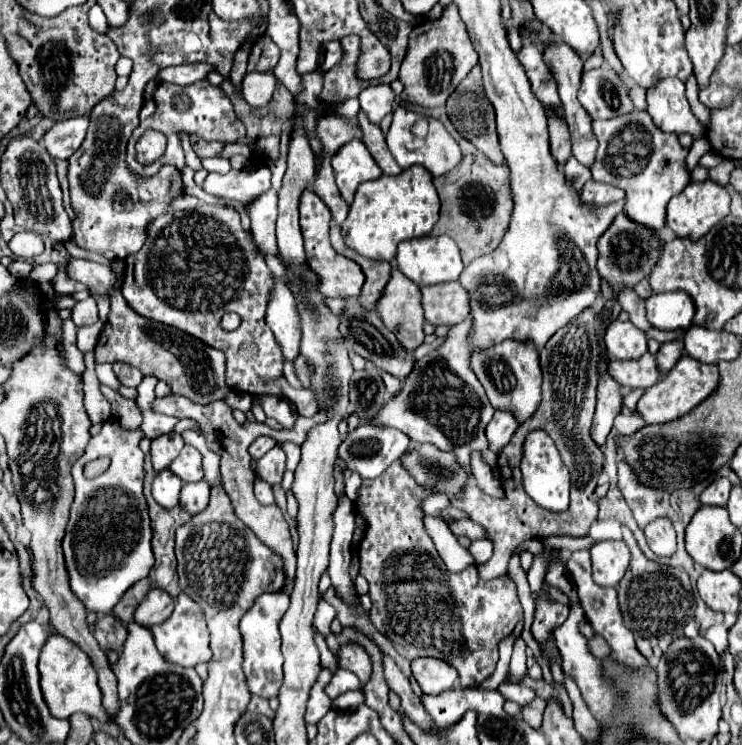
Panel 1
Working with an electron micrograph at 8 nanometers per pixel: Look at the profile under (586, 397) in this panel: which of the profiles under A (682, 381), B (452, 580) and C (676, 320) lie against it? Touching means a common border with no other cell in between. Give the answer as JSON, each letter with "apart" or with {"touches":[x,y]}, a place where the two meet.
{"A":"apart","B":{"touches":[486,579]},"C":"apart"}

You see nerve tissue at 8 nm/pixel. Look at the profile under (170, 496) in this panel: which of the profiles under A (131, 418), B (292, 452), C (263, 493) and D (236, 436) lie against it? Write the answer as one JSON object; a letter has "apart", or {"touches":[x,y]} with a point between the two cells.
{"A":"apart","B":"apart","C":"apart","D":"apart"}

